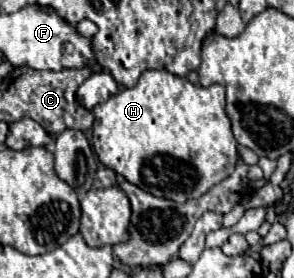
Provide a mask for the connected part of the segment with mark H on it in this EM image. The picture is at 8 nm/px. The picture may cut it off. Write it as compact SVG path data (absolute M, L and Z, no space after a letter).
M165 69L145 71L137 85L121 89L109 101L93 109L95 123L92 126L91 144L99 161L123 175L139 189L165 197L177 203L185 203L189 197L197 199L209 191L215 183L221 183L231 175L237 163L237 141L231 133L231 121L225 113L225 87L193 85L187 77L177 77Z

